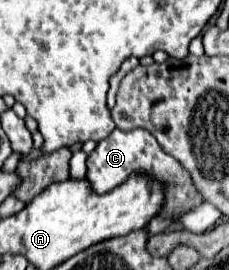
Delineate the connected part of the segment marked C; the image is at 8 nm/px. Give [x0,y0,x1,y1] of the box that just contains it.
[87,129,203,221]

